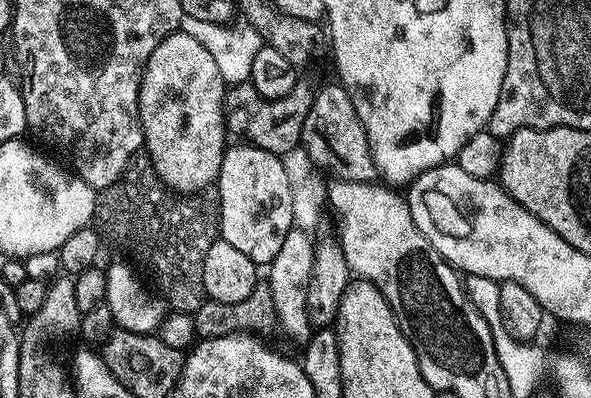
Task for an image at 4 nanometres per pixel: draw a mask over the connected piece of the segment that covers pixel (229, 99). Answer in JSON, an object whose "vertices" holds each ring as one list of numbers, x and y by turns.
{"vertices":[[249,81,233,84,224,95,225,128,236,139,247,141,275,155,287,156,287,151,301,146,302,129,306,113,310,113,313,94,313,88,308,88,304,81,297,83,293,91,281,99,263,99]]}

